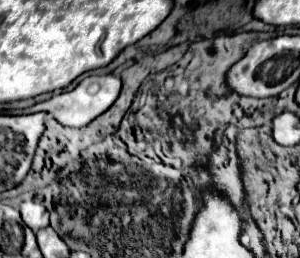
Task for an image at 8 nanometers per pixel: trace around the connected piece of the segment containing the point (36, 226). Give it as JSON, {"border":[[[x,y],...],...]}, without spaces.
{"border":[[[24,202],[20,214],[22,214],[22,220],[26,222],[26,226],[32,228],[32,232],[38,232],[40,228],[48,226],[46,208],[40,206],[40,204],[36,204],[36,202]]]}

